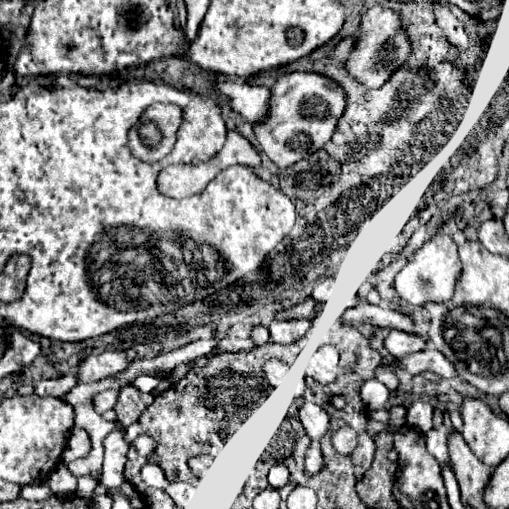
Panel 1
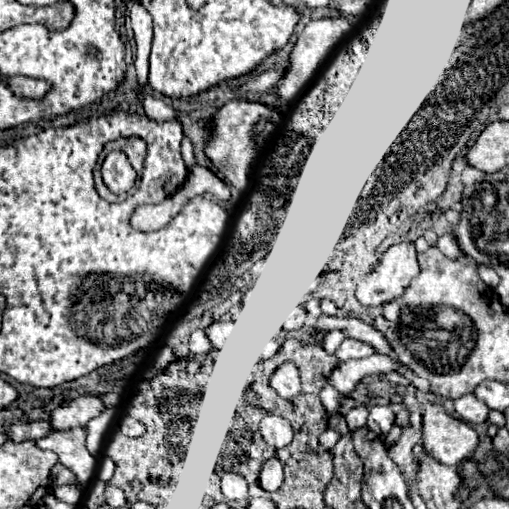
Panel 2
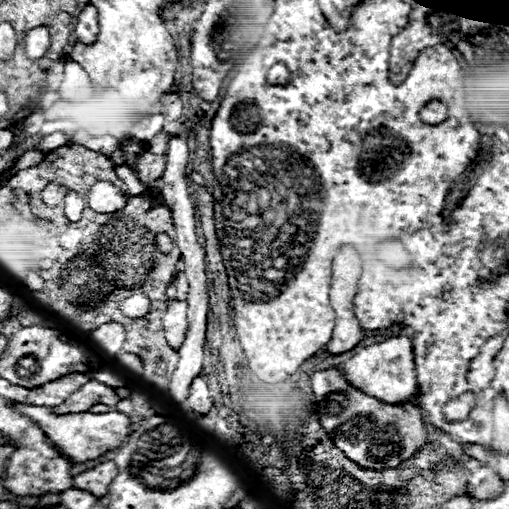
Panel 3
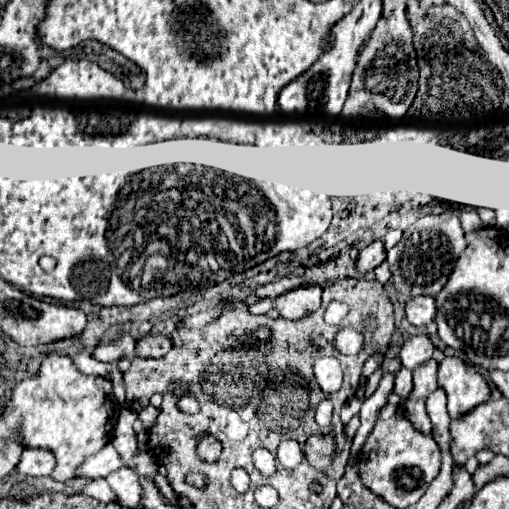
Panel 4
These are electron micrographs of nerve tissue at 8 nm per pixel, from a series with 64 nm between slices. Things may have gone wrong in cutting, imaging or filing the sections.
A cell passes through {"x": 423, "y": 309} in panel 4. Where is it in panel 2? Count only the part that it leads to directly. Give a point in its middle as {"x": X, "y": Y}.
{"x": 352, "y": 350}

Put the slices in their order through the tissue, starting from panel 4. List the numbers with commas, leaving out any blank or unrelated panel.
4, 3, 1, 2

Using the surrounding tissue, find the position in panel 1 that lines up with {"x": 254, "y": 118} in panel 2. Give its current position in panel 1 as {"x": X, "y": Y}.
{"x": 300, "y": 93}

